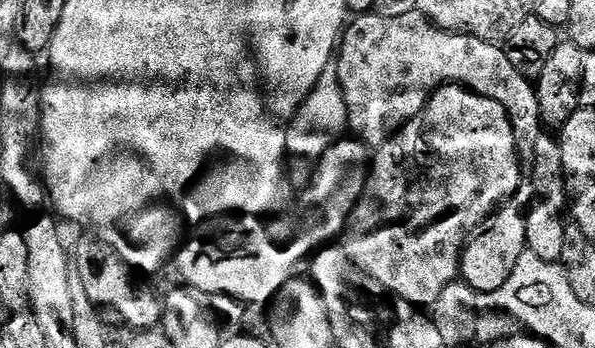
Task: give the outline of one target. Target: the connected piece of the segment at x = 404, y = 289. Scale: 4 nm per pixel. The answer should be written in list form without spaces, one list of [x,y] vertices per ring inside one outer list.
[[[460,84],[441,86],[429,97],[429,103],[423,108],[421,115],[412,118],[402,130],[389,137],[372,155],[369,179],[365,182],[363,196],[357,201],[348,222],[345,223],[343,249],[357,265],[358,270],[374,278],[393,298],[401,298],[418,308],[432,307],[433,302],[439,300],[439,292],[443,292],[443,288],[447,288],[452,282],[458,281],[461,272],[461,254],[465,251],[465,243],[472,235],[478,233],[510,198],[517,195],[517,189],[523,181],[521,169],[523,169],[523,163],[521,155],[517,152],[515,132],[509,113],[503,108],[503,104],[477,94],[474,90],[468,90]]]

